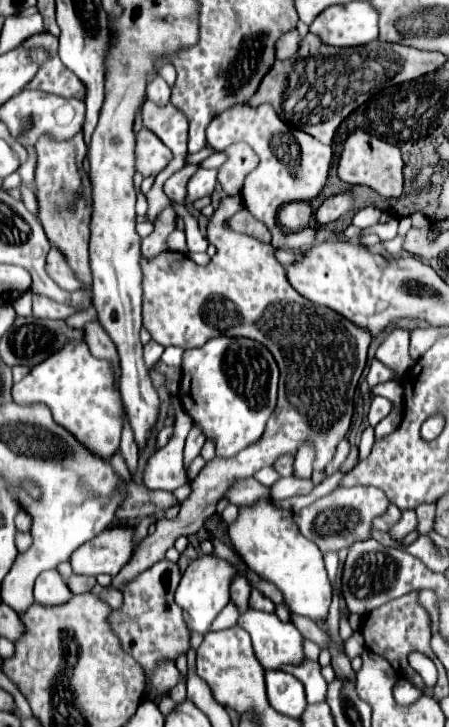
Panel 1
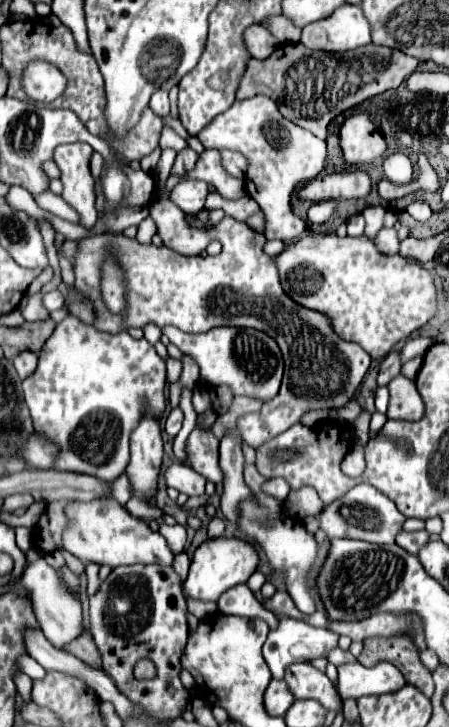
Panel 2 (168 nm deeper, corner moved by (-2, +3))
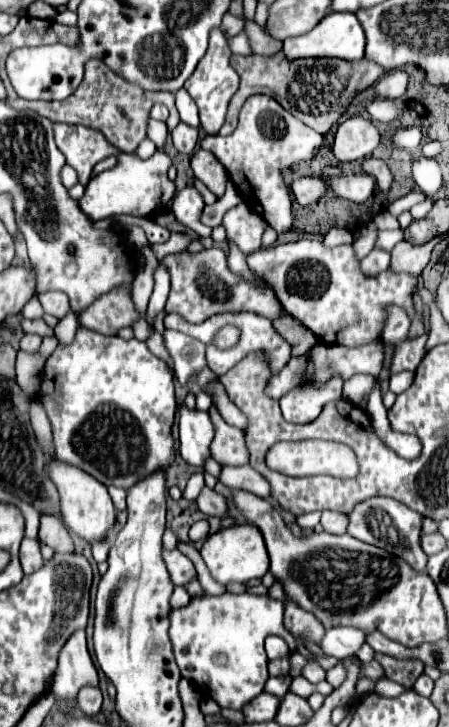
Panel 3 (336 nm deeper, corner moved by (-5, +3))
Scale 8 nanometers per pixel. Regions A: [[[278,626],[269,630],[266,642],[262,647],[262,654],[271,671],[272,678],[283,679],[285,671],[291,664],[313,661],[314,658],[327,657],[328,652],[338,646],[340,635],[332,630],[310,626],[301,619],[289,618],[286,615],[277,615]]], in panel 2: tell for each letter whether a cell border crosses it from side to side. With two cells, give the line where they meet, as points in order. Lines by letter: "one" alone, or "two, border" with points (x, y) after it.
A: one

